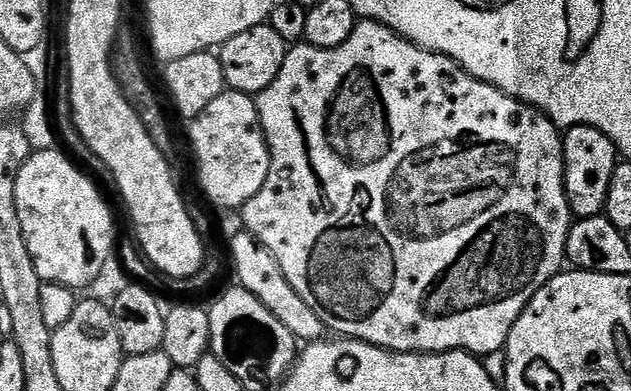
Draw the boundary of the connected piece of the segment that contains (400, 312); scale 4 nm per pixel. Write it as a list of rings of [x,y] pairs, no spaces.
[[[372,20],[358,21],[355,32],[351,32],[350,38],[339,48],[324,50],[304,44],[294,45],[286,53],[283,68],[279,68],[279,76],[275,76],[275,80],[262,94],[256,95],[255,101],[261,117],[261,127],[269,145],[271,168],[267,172],[267,184],[263,184],[263,188],[259,188],[259,192],[255,192],[255,196],[251,196],[251,200],[247,200],[247,204],[239,211],[241,222],[245,225],[242,227],[253,237],[258,238],[269,249],[271,256],[275,256],[283,276],[287,276],[287,284],[291,284],[291,288],[295,288],[295,292],[299,292],[299,296],[307,300],[307,305],[315,311],[315,316],[319,316],[326,331],[333,333],[334,330],[334,335],[366,342],[384,350],[393,350],[396,354],[445,354],[449,350],[466,350],[469,354],[484,356],[504,350],[505,342],[511,336],[511,328],[515,320],[519,320],[523,308],[527,308],[531,296],[535,296],[535,292],[539,292],[539,288],[543,288],[543,284],[550,282],[555,275],[562,273],[567,262],[565,249],[571,225],[571,211],[565,195],[565,144],[562,131],[556,124],[537,107],[507,96],[499,88],[471,76],[453,58],[433,54],[414,42],[409,42],[402,34],[396,34],[391,28]]]

